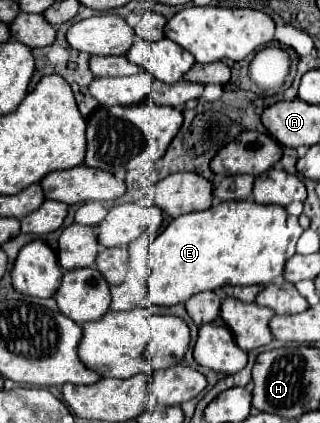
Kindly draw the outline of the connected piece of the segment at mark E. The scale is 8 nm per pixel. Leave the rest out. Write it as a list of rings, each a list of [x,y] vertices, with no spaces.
[[[246,199],[246,201],[224,201],[224,203],[214,203],[212,207],[204,209],[204,211],[198,211],[198,213],[188,213],[188,215],[182,215],[182,217],[176,217],[170,221],[170,225],[152,241],[152,247],[150,247],[150,255],[148,255],[148,265],[150,265],[150,276],[147,279],[148,287],[148,299],[152,305],[164,305],[164,307],[170,307],[170,305],[178,305],[179,303],[186,303],[192,295],[200,293],[200,291],[214,291],[214,289],[220,289],[224,285],[268,285],[272,283],[276,277],[282,275],[284,271],[284,263],[286,259],[290,259],[294,253],[296,253],[296,241],[300,239],[302,235],[302,227],[298,223],[298,217],[294,215],[288,215],[288,211],[280,205],[260,205],[256,203],[254,199]]]

